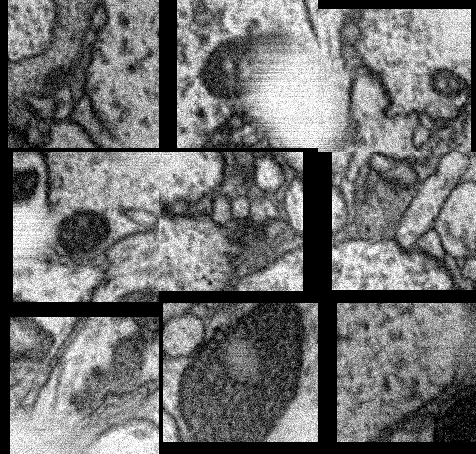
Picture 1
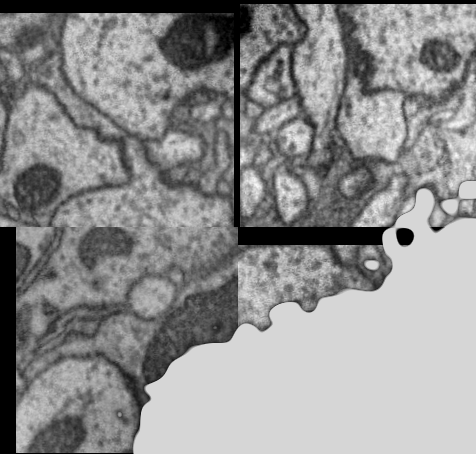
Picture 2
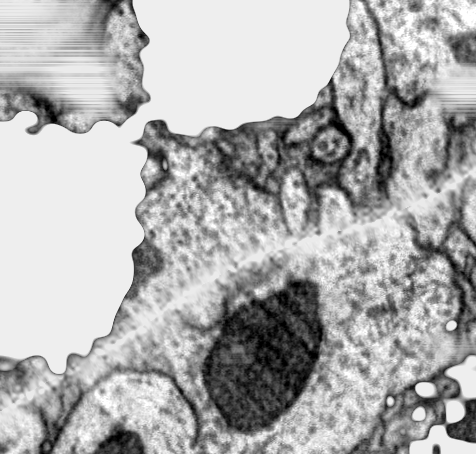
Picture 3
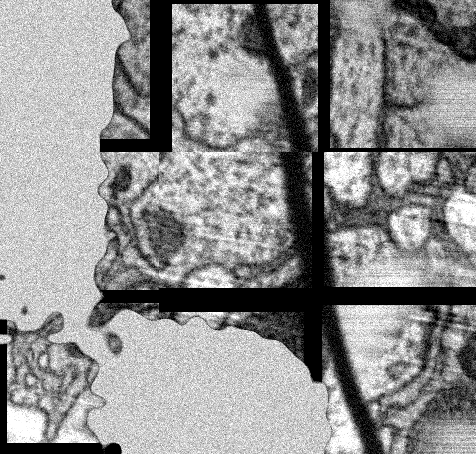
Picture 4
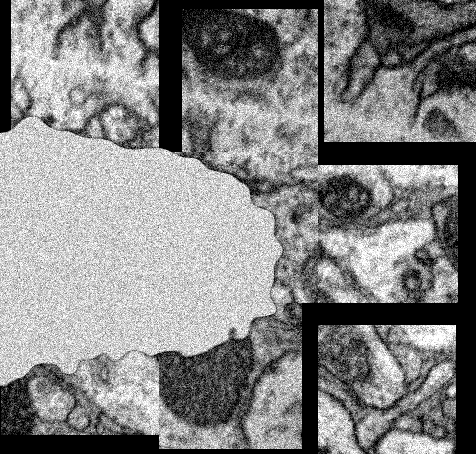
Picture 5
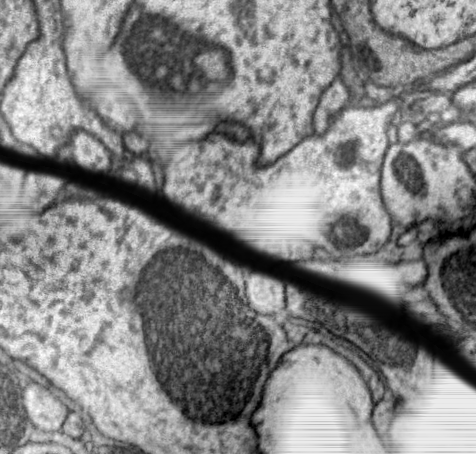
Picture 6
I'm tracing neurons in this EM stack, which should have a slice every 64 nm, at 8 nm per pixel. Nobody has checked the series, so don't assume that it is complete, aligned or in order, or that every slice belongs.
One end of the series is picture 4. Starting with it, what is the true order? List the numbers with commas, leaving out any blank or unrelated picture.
4, 3, 2, 1, 5, 6

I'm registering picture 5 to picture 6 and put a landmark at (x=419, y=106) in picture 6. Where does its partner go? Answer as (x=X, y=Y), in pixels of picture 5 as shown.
(x=445, y=59)

